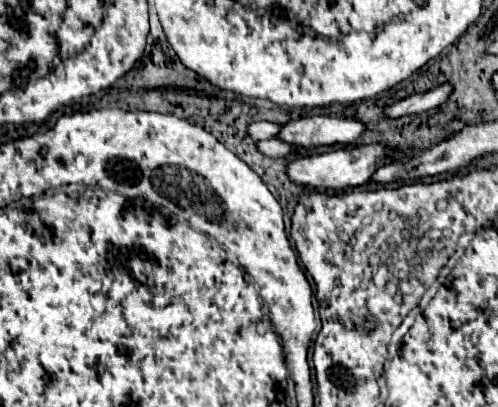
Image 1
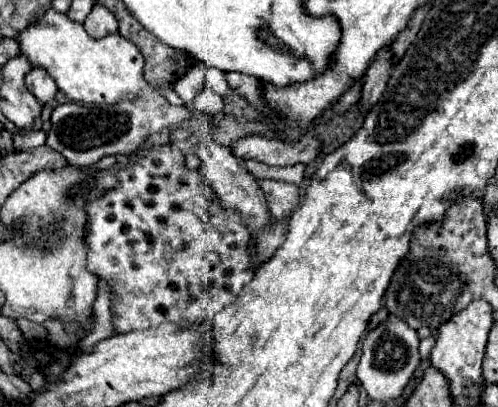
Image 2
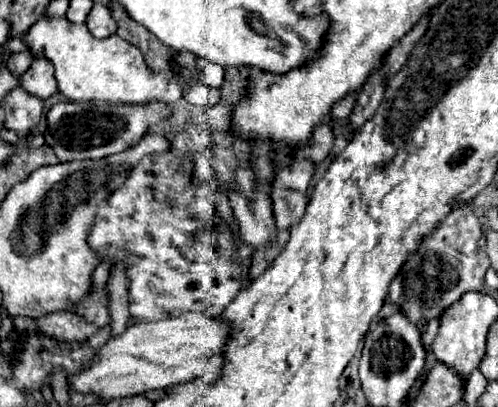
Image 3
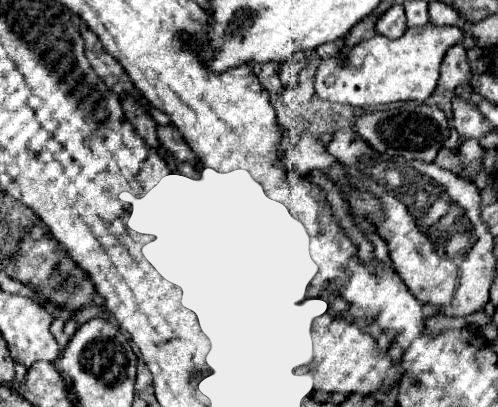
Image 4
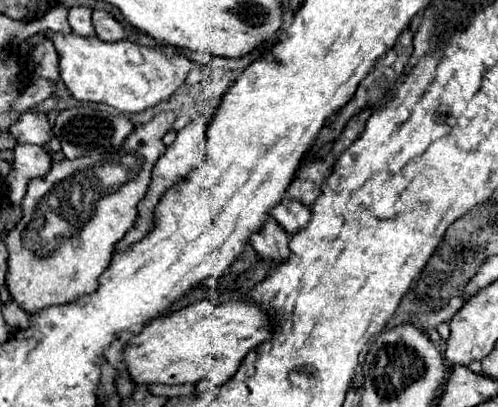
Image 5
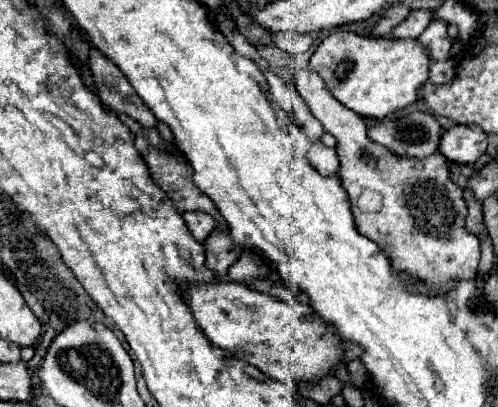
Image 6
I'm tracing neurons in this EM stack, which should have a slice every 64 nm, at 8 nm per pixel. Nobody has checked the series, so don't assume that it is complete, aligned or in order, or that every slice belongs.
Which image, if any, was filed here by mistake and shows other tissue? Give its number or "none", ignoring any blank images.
1

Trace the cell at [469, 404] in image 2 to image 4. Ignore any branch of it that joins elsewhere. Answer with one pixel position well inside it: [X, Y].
[25, 327]

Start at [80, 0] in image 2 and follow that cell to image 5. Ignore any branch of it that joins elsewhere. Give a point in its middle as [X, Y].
[80, 20]

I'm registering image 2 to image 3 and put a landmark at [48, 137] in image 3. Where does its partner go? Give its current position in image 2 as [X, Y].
[51, 137]

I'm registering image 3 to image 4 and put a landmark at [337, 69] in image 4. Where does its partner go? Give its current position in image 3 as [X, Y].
[159, 69]

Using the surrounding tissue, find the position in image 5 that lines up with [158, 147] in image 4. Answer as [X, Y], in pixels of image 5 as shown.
[337, 143]

